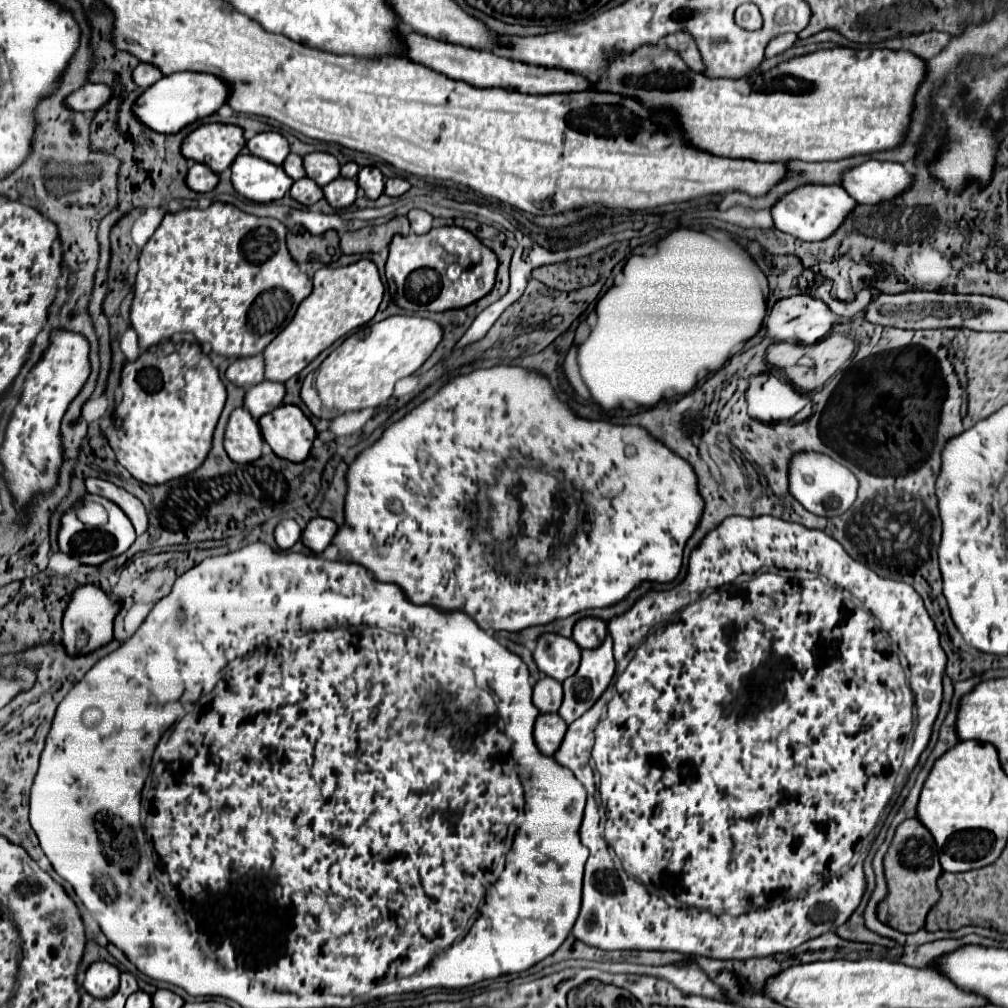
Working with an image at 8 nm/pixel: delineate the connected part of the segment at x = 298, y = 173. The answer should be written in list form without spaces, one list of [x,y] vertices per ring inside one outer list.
[[[291,153],[291,155],[285,159],[283,169],[285,169],[285,173],[287,173],[287,175],[289,175],[293,181],[297,181],[297,179],[303,179],[303,177],[305,177],[303,159],[301,159],[299,155],[295,155],[295,153]]]

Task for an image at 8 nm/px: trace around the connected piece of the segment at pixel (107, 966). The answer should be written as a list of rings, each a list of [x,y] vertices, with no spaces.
[[[97,961],[87,969],[83,987],[93,997],[99,997],[99,999],[111,997],[119,987],[119,969],[111,963]]]

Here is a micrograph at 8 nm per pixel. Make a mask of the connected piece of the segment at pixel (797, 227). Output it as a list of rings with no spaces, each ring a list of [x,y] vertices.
[[[805,183],[777,199],[771,207],[771,215],[775,229],[789,233],[801,241],[821,241],[839,229],[839,225],[845,221],[845,217],[853,211],[855,205],[855,199],[849,197],[841,185]]]

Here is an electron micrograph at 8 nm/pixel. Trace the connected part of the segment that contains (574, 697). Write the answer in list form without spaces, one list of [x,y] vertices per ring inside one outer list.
[[[607,635],[597,649],[583,651],[577,673],[563,681],[565,697],[563,697],[559,715],[567,723],[573,723],[575,719],[579,719],[585,711],[589,711],[595,705],[595,701],[609,687],[613,673],[615,673],[613,641]]]

